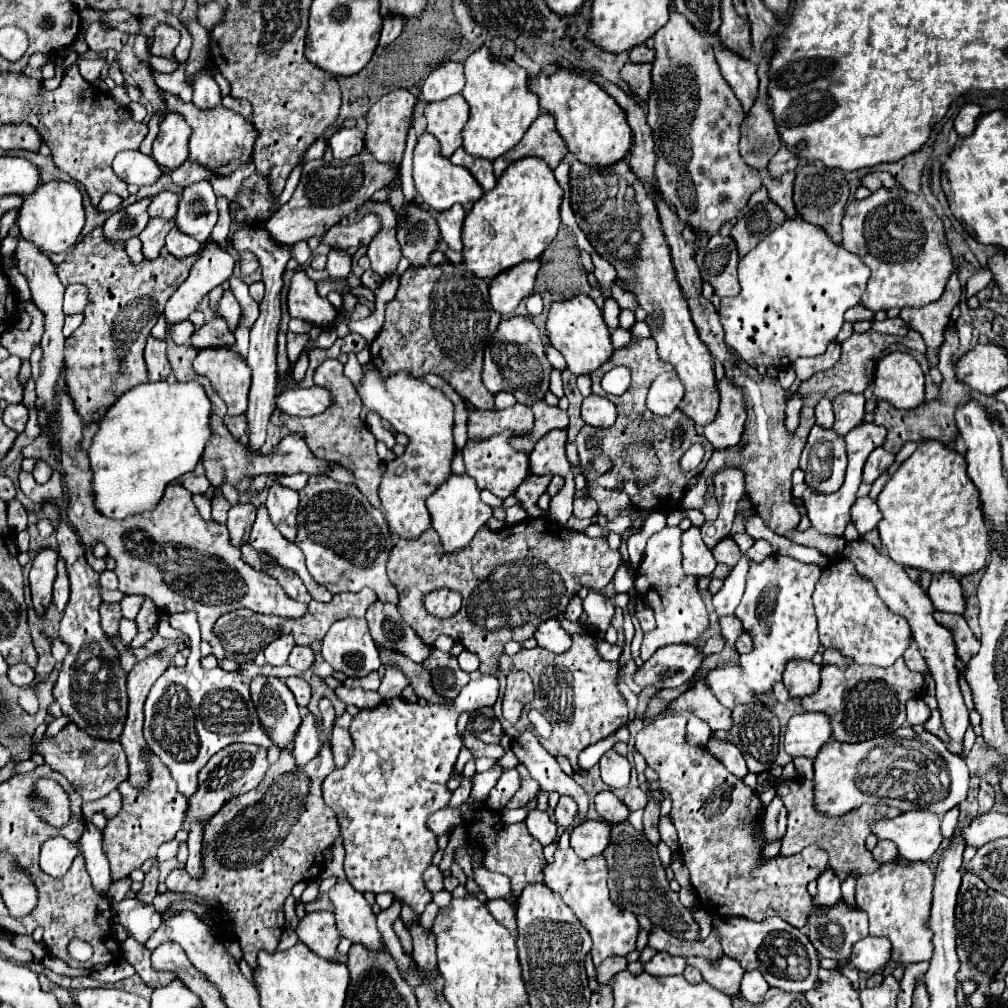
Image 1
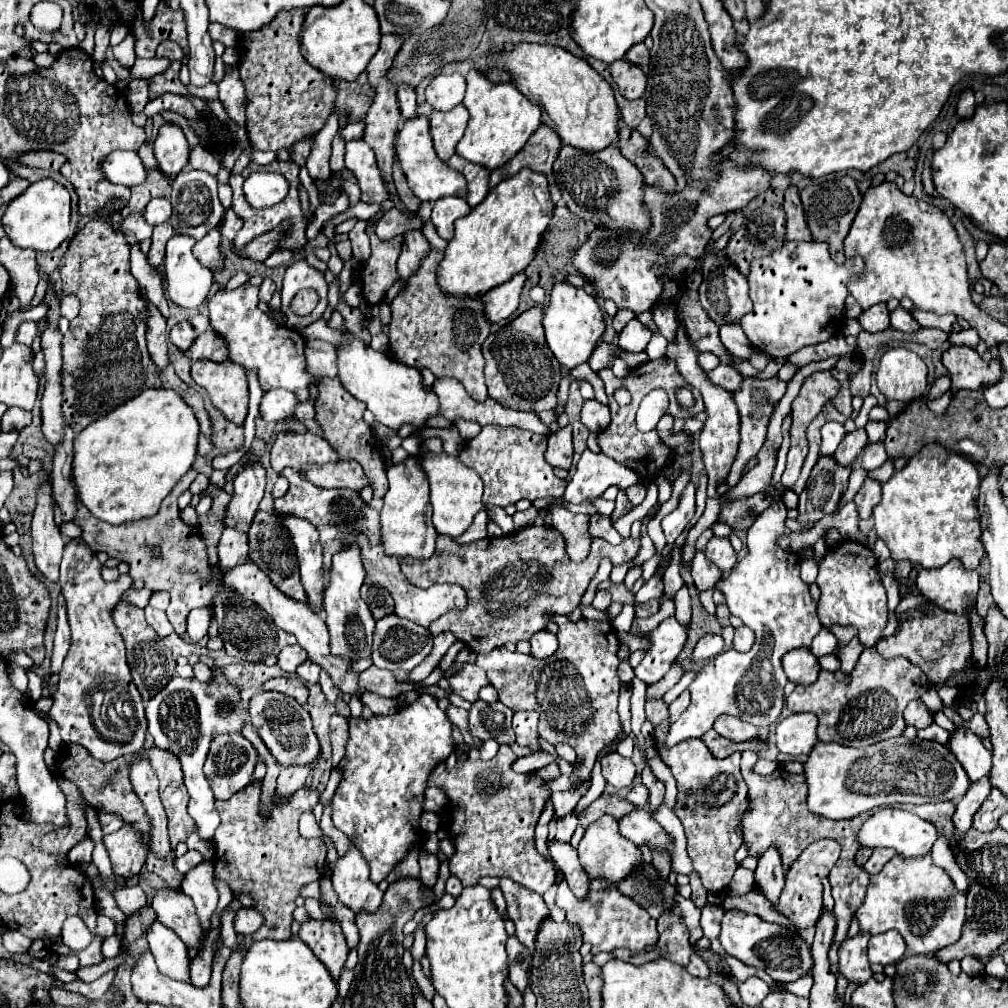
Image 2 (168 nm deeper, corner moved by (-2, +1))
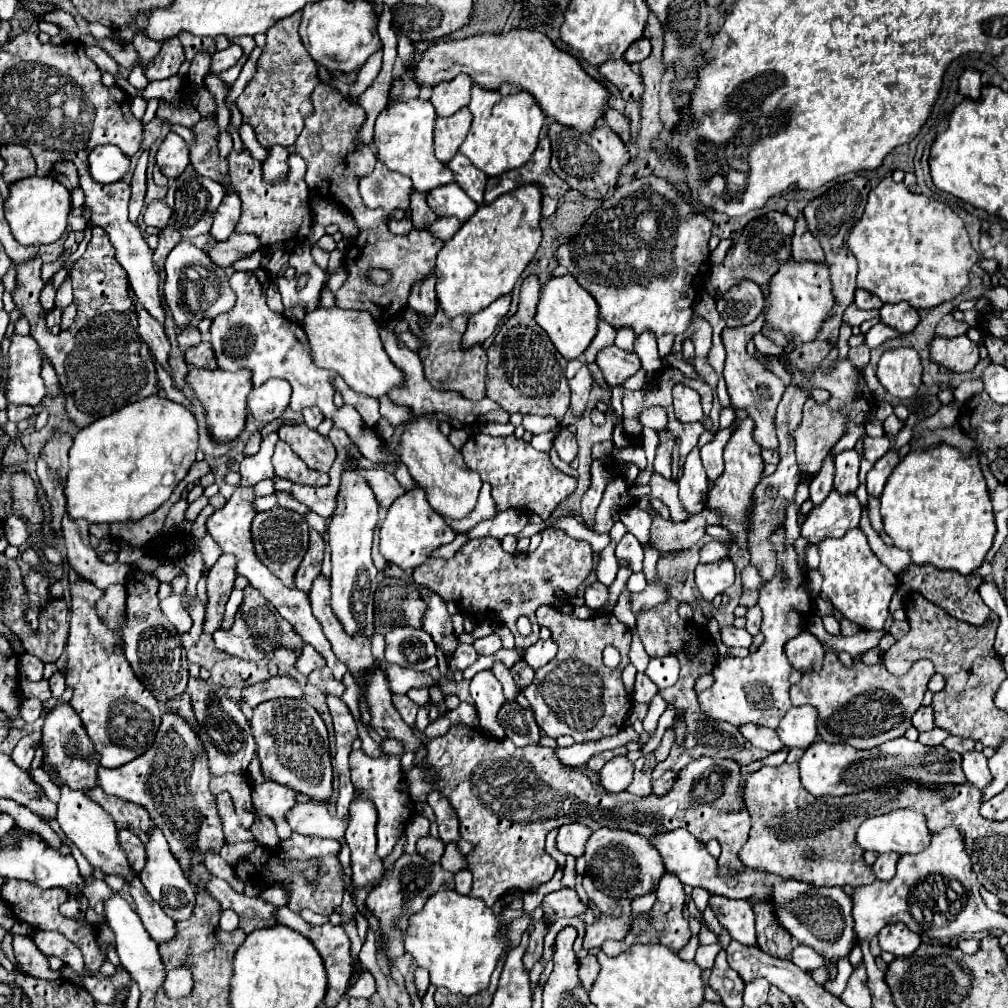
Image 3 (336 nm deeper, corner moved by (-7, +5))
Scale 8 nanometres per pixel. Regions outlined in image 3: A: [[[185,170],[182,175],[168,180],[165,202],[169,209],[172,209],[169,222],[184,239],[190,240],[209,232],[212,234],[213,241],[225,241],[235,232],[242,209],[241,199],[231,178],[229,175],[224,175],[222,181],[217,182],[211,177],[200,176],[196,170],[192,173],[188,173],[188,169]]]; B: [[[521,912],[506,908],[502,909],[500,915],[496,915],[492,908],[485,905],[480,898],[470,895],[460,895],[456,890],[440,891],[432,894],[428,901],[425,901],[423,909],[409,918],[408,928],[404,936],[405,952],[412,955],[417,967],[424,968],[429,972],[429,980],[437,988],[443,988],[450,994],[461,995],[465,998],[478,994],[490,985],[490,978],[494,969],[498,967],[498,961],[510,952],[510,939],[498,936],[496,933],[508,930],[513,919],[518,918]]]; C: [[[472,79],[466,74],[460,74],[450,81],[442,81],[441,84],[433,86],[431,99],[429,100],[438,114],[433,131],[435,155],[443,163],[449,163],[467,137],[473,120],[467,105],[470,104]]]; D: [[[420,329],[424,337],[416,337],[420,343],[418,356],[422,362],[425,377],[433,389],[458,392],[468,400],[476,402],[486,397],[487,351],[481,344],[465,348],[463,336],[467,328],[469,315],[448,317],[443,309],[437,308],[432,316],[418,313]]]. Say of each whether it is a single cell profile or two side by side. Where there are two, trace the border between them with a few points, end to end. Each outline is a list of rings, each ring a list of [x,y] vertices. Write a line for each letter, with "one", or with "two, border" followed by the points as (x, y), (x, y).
A: two, border (222, 181), (221, 187), (224, 194), (214, 213), (209, 231)
B: one
C: two, border (466, 107), (463, 106), (449, 116), (438, 117)
D: one

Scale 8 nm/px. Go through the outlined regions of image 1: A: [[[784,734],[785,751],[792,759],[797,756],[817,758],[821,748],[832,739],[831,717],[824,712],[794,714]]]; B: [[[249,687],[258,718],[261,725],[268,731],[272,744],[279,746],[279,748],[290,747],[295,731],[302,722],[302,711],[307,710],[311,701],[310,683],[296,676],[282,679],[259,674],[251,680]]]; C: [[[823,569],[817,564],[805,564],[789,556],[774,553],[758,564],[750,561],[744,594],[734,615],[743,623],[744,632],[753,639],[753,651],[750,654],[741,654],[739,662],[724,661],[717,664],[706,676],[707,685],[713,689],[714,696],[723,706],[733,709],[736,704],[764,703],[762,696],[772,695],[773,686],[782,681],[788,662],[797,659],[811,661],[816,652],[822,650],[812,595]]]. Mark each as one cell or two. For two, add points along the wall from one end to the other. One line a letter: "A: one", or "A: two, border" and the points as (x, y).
A: one
B: two, border (284, 679), (284, 684), (292, 693), (297, 706), (302, 710)
C: one

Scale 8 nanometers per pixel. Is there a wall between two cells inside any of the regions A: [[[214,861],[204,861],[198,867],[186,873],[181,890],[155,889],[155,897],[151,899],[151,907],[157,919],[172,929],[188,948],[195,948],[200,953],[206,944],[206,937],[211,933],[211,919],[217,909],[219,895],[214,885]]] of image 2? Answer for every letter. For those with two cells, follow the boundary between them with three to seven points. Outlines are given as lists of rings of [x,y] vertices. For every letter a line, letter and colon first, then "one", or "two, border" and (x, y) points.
A: two, border (179, 890), (191, 899), (198, 925), (205, 937)

